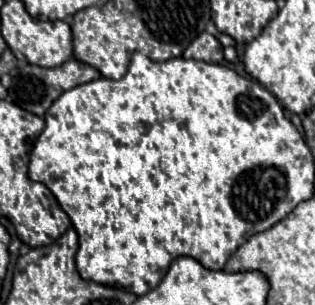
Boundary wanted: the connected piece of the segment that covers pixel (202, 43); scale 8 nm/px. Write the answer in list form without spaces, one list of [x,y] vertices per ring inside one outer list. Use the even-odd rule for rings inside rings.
[[[202,32],[182,54],[184,58],[202,60],[202,62],[222,62],[222,44],[208,32]]]

